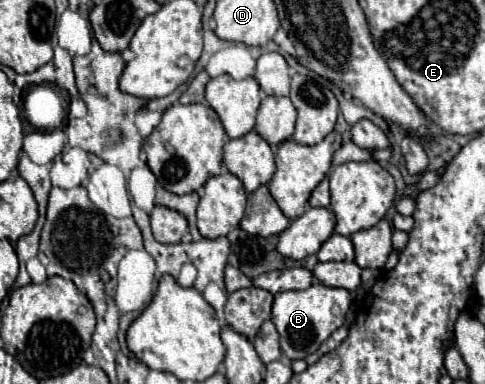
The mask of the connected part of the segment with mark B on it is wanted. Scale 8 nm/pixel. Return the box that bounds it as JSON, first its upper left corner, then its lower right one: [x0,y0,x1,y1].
[272,282,352,358]

